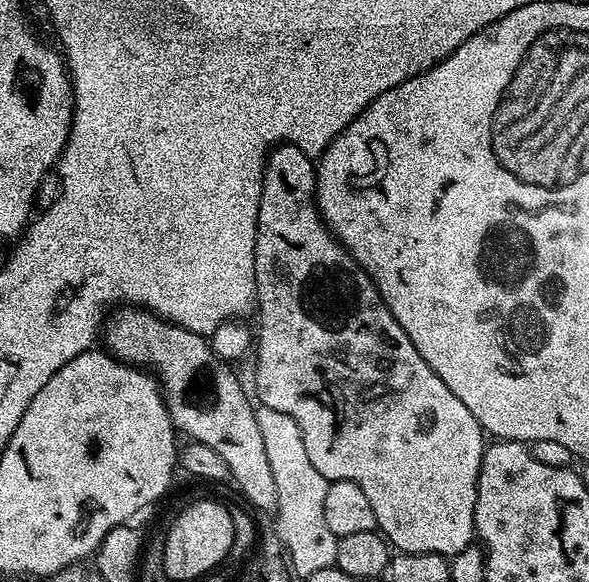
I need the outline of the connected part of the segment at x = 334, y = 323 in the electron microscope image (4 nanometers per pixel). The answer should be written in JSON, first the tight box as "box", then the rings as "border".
{"box":[253,142,487,557],"border":[[[284,142],[270,151],[265,158],[265,172],[261,178],[261,196],[259,197],[259,217],[255,233],[255,312],[257,311],[257,331],[255,327],[255,355],[257,351],[257,368],[253,371],[253,383],[257,386],[256,402],[267,409],[279,409],[295,417],[299,425],[299,433],[303,433],[303,446],[307,448],[307,458],[311,465],[323,473],[327,480],[351,481],[363,489],[367,501],[371,501],[371,509],[375,509],[377,531],[398,552],[401,553],[435,553],[452,557],[471,546],[475,539],[473,514],[475,513],[475,493],[479,481],[479,469],[483,461],[483,453],[487,446],[486,432],[482,431],[479,421],[471,414],[471,409],[443,385],[443,381],[419,357],[419,349],[403,333],[399,321],[387,309],[377,292],[377,286],[371,277],[358,263],[350,257],[345,246],[339,242],[333,232],[325,225],[321,212],[317,209],[317,172],[310,156],[303,153],[295,145]]]}

